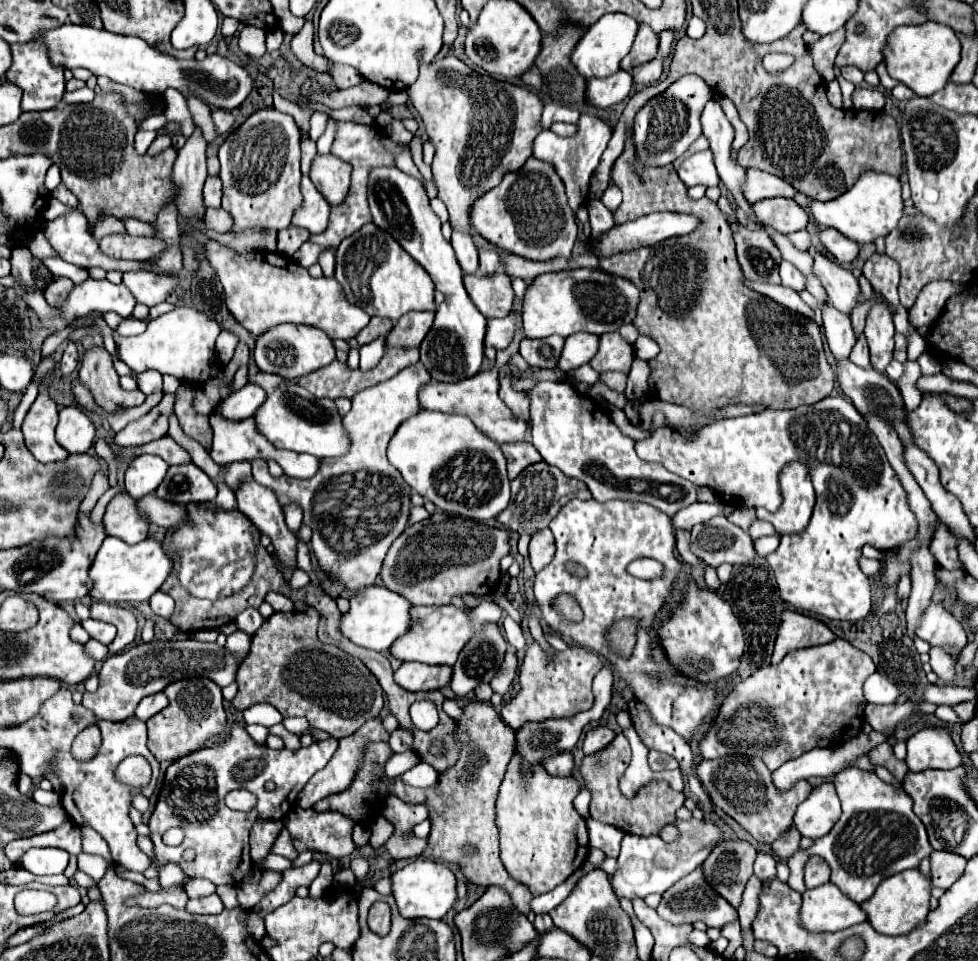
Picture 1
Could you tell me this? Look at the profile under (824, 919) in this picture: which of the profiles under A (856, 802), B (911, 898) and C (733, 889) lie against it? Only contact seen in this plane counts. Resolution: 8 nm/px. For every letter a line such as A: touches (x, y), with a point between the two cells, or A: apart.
A: touches (844, 893)
B: touches (864, 912)
C: apart

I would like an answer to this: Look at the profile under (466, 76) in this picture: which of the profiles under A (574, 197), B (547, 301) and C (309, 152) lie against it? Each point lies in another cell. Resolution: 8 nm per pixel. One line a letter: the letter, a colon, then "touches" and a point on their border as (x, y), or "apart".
A: touches (532, 143)
B: touches (567, 269)
C: apart

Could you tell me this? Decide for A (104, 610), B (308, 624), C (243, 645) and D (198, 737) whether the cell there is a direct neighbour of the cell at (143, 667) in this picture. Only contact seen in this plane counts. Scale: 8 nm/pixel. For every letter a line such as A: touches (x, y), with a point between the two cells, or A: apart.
A: touches (118, 652)
B: touches (236, 672)
C: touches (231, 655)
D: touches (192, 678)

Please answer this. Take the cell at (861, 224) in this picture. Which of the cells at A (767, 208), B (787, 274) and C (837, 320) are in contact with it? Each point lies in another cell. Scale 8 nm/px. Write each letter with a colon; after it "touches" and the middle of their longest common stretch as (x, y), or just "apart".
A: touches (805, 210)
B: apart
C: apart

